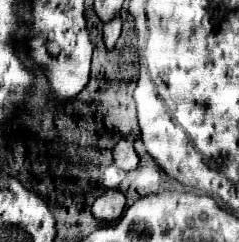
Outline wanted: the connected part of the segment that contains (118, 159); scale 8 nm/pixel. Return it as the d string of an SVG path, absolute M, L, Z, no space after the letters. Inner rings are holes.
M121 139L115 147L113 147L113 163L125 171L133 171L139 163L139 157L131 145L131 141Z

